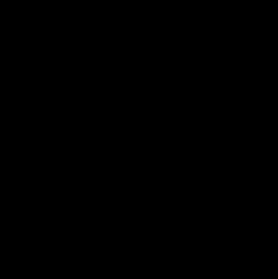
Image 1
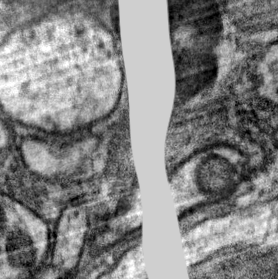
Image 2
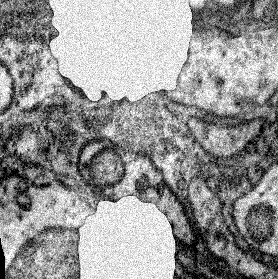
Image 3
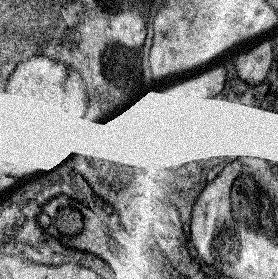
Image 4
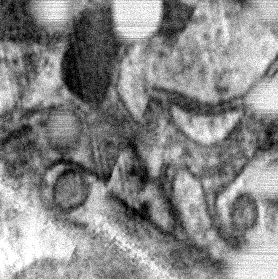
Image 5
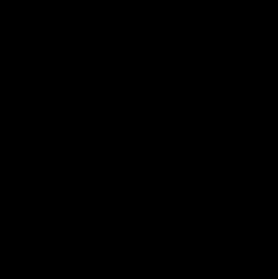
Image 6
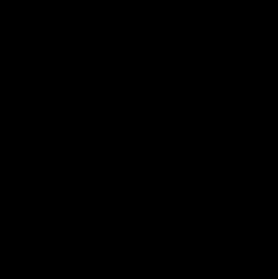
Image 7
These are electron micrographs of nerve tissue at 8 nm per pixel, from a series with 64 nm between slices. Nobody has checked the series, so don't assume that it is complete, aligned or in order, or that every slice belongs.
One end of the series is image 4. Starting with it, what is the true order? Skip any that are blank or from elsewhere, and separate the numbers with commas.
4, 2, 5, 3

